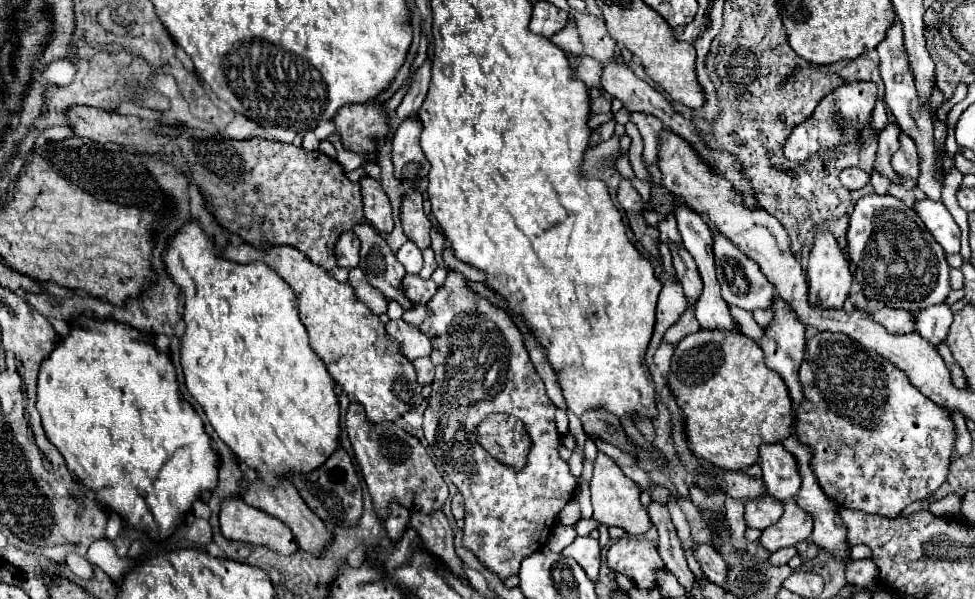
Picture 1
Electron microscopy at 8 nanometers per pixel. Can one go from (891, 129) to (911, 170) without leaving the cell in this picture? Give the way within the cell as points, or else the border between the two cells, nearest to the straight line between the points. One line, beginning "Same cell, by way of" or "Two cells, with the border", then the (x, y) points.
Two cells, with the border (902, 133), (899, 138), (899, 149), (893, 154), (890, 163), (893, 167), (893, 170), (895, 170), (895, 172), (903, 180)

